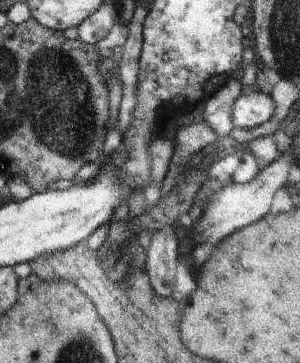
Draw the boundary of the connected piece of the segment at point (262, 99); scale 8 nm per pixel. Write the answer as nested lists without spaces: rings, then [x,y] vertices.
[[[262,90],[242,92],[231,105],[232,124],[236,128],[246,130],[260,126],[262,122],[268,122],[275,113],[274,99]]]

